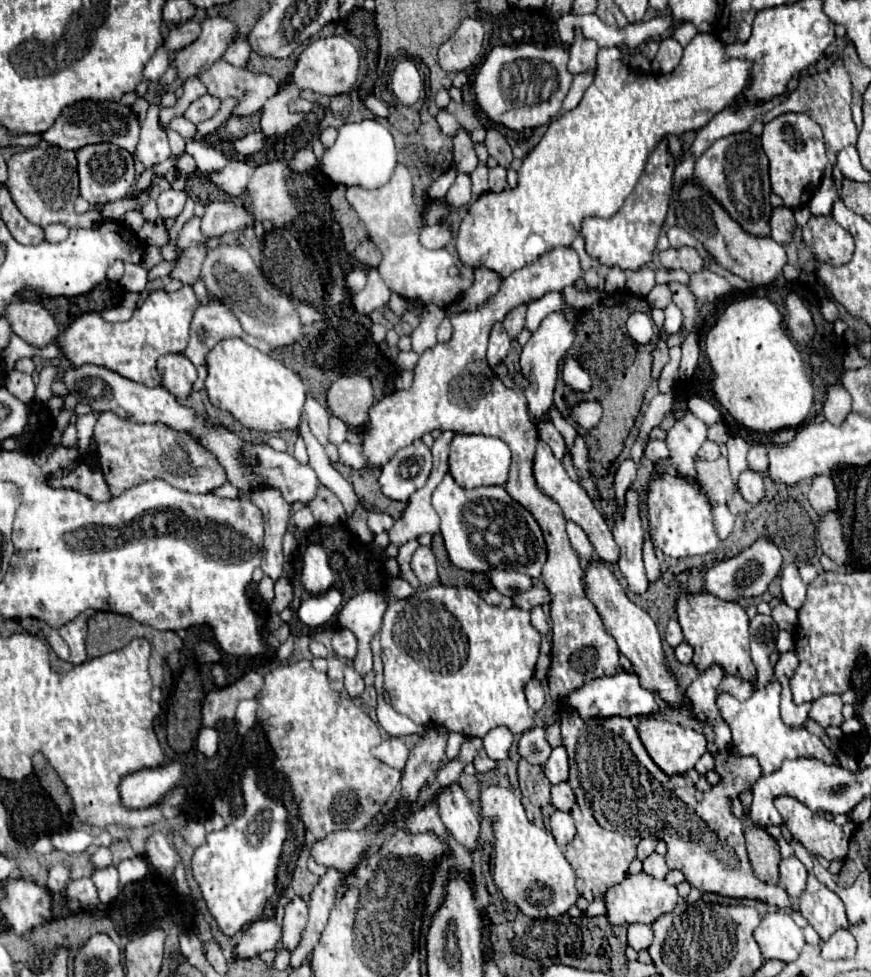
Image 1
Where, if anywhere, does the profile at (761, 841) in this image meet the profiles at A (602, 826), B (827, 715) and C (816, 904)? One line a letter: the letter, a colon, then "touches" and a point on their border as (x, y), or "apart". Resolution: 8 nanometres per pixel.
A: touches (750, 860)
B: apart
C: apart

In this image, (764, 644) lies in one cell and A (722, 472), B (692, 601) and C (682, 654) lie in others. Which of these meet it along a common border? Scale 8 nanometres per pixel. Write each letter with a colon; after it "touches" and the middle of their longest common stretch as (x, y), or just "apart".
A: apart
B: touches (749, 651)
C: apart

